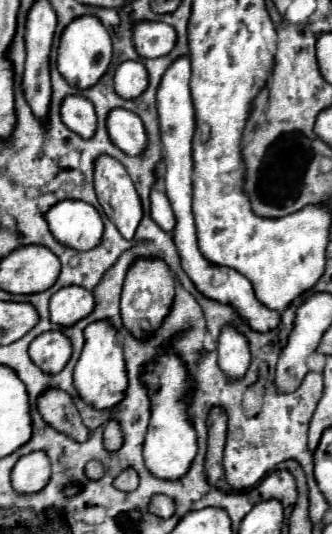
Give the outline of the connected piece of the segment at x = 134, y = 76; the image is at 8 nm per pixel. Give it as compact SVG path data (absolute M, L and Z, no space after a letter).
M124 61L114 73L116 93L124 99L134 99L148 87L148 71L142 61Z

